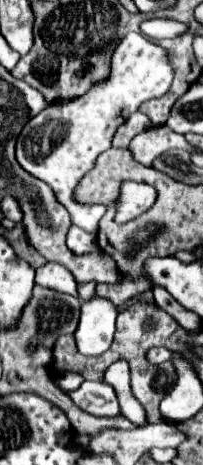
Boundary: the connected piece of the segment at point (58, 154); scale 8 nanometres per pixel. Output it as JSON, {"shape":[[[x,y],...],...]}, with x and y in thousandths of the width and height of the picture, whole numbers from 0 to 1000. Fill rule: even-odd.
{"shape":[[[640,69],[562,108],[552,159],[522,176],[463,185],[345,224],[256,224],[128,262],[79,301],[79,344],[138,374],[197,383],[266,409],[276,430],[345,456],[384,490],[473,503],[522,447],[493,439],[394,439],[365,426],[365,404],[404,378],[463,361],[473,340],[552,314],[571,275],[621,262],[709,215],[778,206],[798,202],[759,202],[759,90],[680,69]]]}

